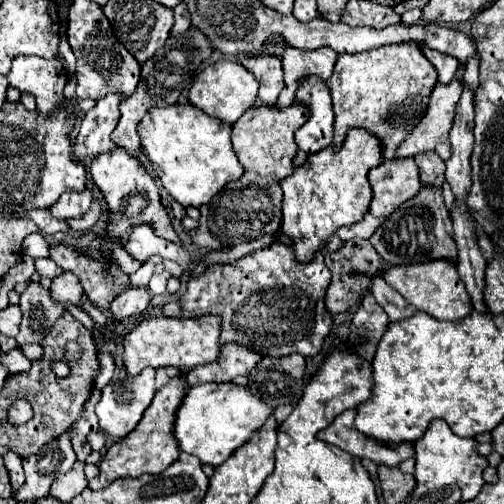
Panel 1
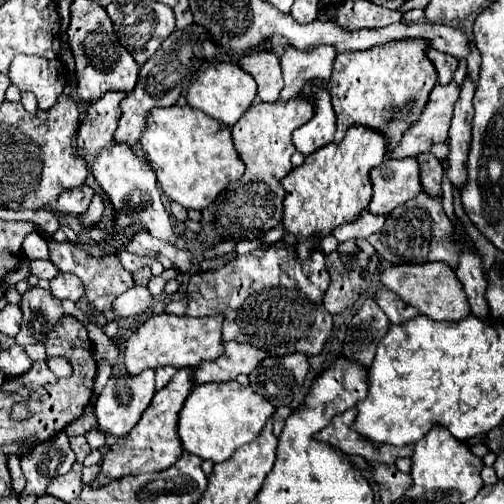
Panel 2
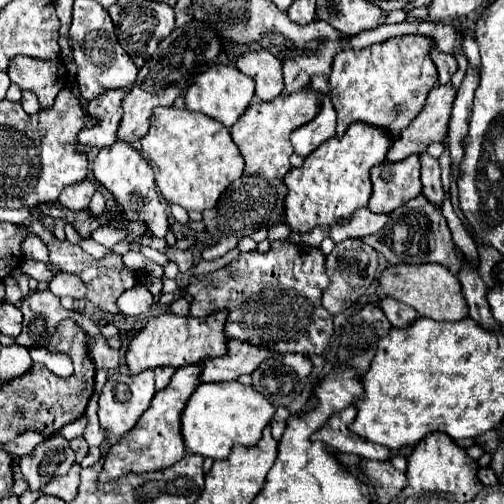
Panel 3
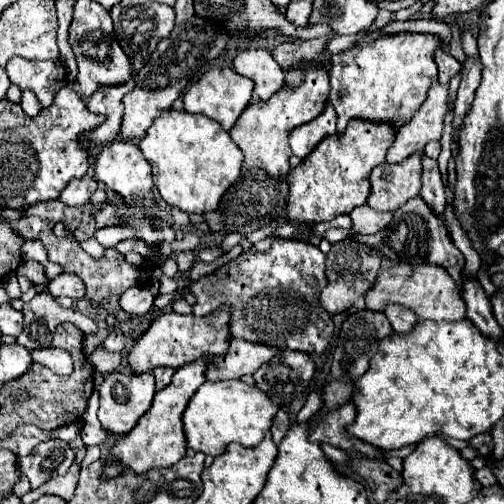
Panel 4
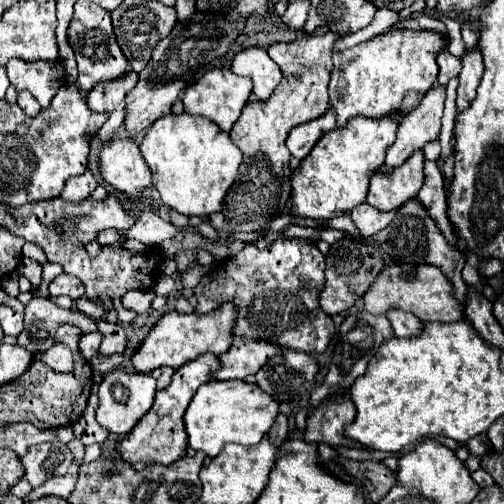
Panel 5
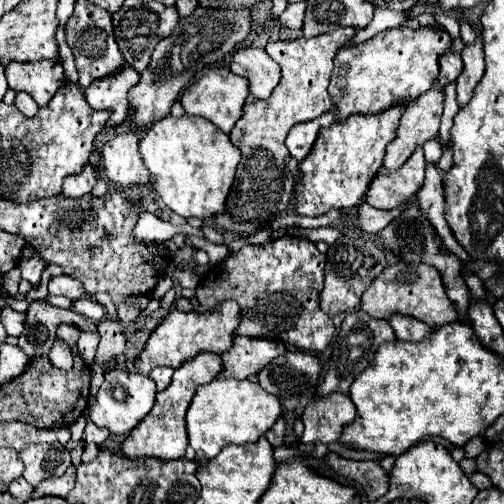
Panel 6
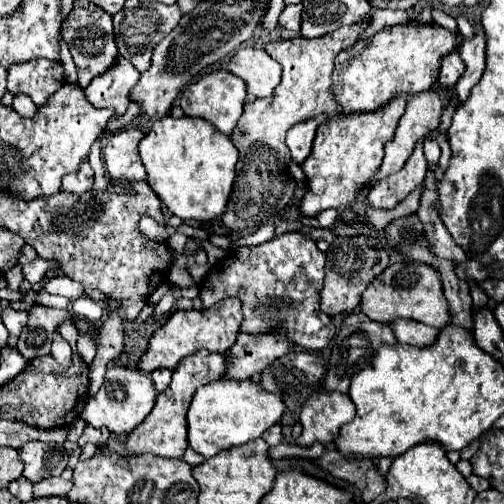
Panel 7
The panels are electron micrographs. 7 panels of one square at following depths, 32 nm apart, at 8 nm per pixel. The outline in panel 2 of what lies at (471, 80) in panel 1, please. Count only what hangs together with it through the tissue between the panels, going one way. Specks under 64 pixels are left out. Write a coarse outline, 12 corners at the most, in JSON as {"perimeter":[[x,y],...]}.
{"perimeter":[[474,48],[466,58],[468,78],[478,82],[480,52]]}

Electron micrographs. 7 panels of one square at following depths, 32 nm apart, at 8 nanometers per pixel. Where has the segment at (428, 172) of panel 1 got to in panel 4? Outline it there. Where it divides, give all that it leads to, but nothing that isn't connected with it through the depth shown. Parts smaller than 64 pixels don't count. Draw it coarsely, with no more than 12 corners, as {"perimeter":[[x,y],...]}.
{"perimeter":[[422,156],[420,196],[442,216],[446,190],[438,162]]}

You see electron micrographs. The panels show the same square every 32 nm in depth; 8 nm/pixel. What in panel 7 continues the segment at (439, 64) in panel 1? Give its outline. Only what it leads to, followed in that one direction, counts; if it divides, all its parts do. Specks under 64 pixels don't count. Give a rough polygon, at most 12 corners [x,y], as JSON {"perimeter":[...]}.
{"perimeter":[[458,52],[442,58],[438,82],[454,86],[464,72]]}

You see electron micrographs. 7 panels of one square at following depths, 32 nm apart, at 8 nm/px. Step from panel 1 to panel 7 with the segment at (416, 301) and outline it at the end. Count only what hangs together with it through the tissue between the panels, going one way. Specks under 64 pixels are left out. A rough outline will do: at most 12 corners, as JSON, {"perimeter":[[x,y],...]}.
{"perimeter":[[418,262],[388,266],[360,310],[390,324],[448,324],[440,274]]}

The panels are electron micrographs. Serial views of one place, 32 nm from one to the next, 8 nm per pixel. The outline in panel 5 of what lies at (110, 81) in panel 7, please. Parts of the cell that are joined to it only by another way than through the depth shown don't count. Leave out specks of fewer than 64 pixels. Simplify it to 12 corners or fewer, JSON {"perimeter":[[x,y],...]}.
{"perimeter":[[138,74],[102,82],[86,96],[92,112],[108,114],[94,138],[108,142],[124,122],[124,96]]}

